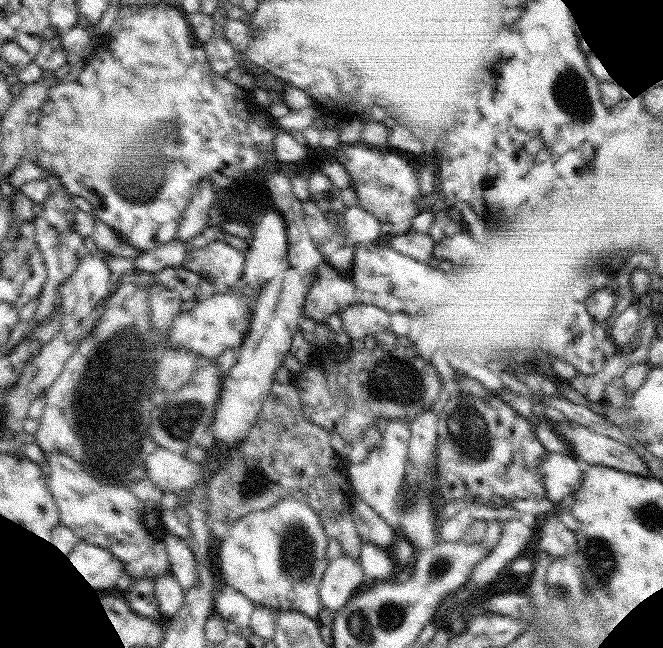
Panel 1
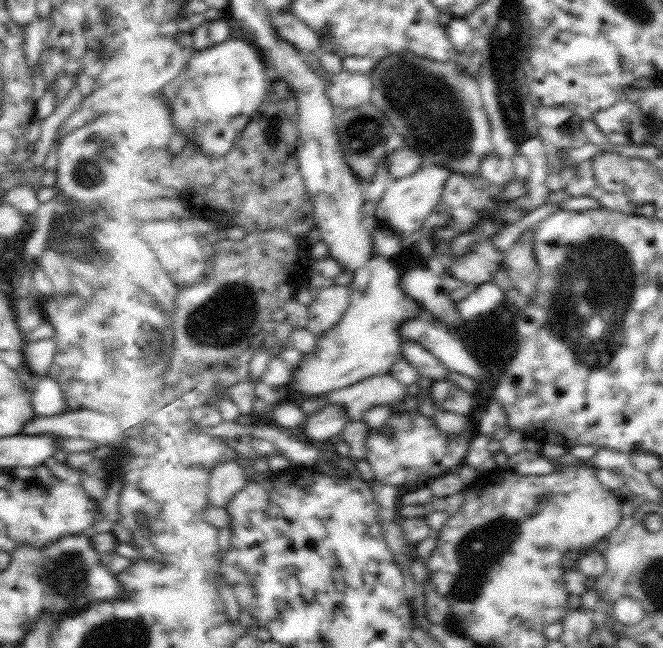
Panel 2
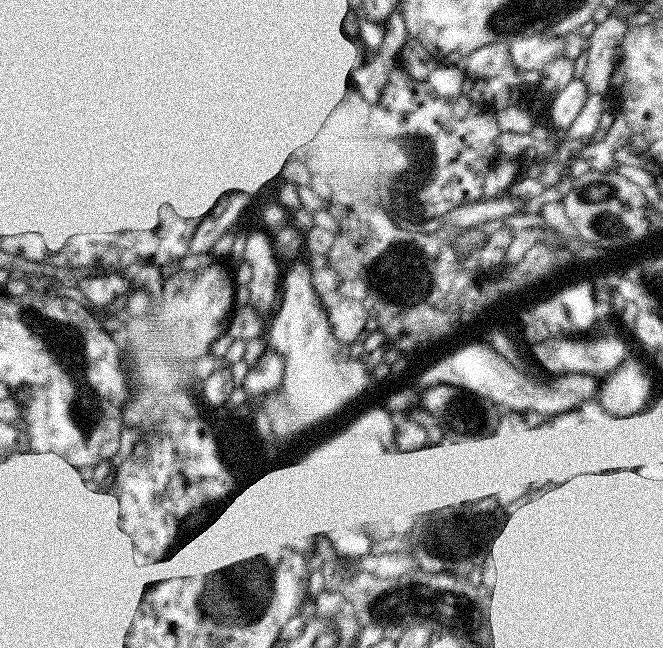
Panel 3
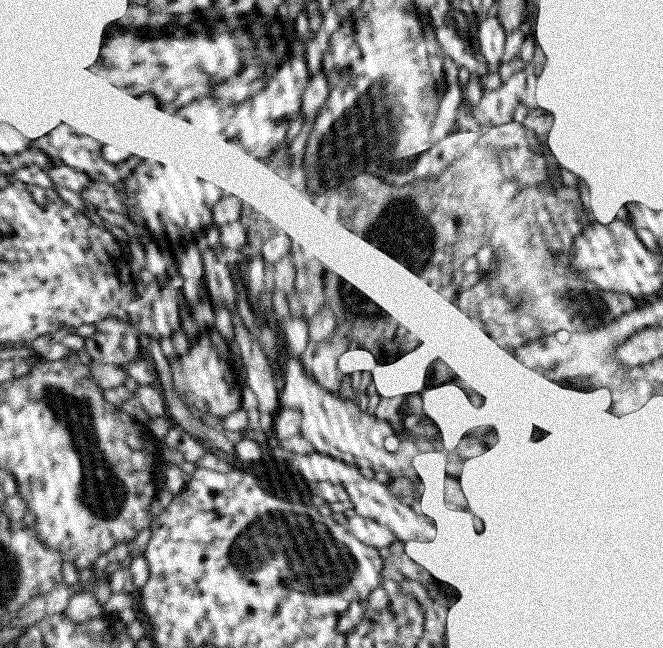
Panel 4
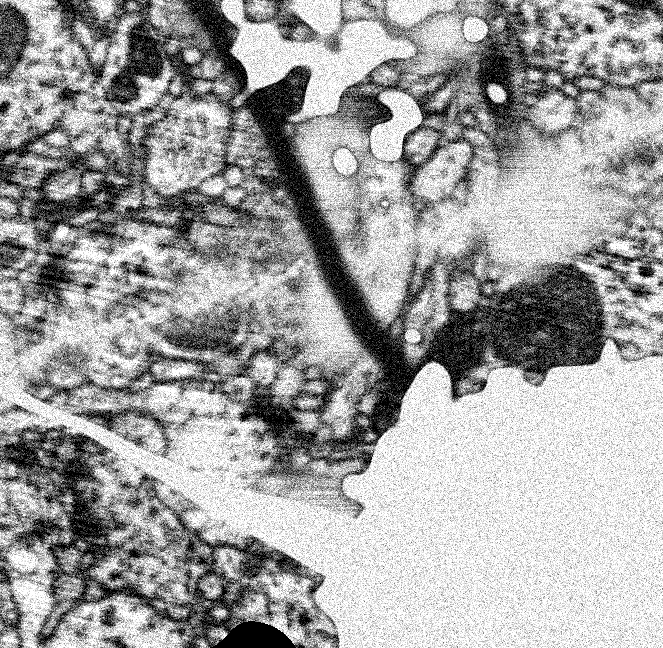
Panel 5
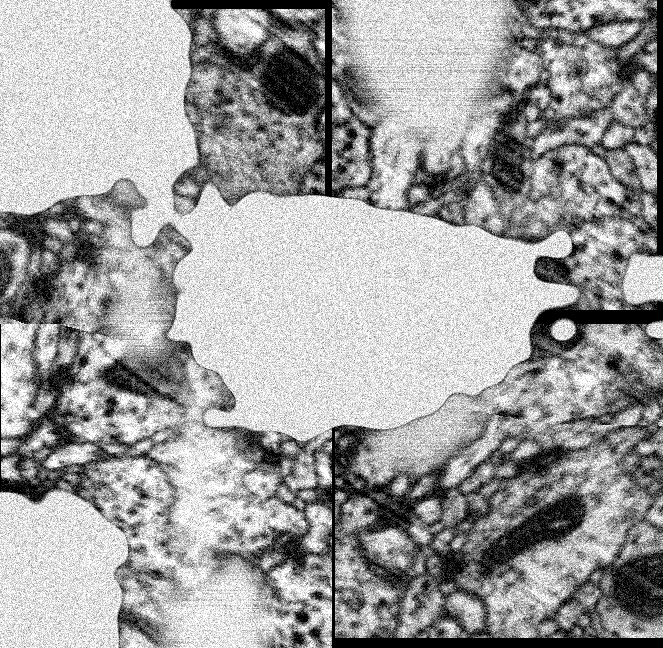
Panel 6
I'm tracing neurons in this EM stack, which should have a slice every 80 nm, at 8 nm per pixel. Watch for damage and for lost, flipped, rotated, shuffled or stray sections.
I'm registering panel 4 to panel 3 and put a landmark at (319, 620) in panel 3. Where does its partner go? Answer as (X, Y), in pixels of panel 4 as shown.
(405, 595)

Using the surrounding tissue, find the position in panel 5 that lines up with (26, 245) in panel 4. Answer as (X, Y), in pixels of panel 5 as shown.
(296, 631)

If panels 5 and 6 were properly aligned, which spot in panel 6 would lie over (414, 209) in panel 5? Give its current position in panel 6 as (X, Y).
(414, 188)

